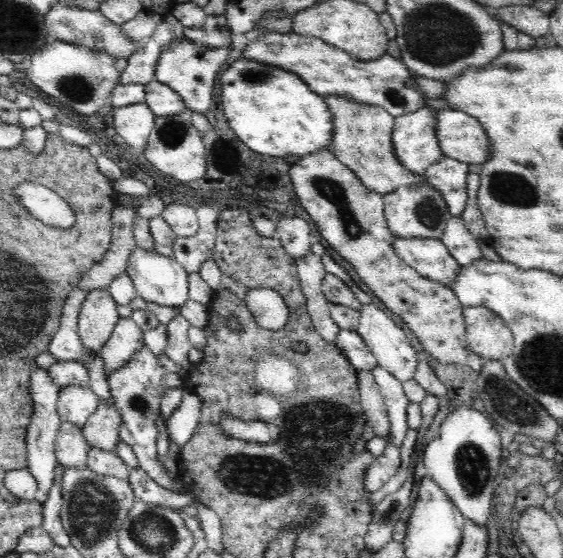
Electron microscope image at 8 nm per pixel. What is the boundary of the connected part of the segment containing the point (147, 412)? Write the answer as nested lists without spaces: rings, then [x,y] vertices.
[[[146,347],[138,349],[134,353],[134,359],[112,373],[108,379],[111,393],[111,403],[118,410],[122,419],[120,425],[119,439],[128,445],[136,455],[139,467],[146,472],[148,477],[156,480],[159,485],[173,489],[173,491],[184,491],[181,482],[173,485],[169,473],[157,460],[157,443],[160,437],[158,421],[161,421],[161,403],[168,391],[187,389],[184,379],[178,373],[171,372],[162,367],[159,359]]]

